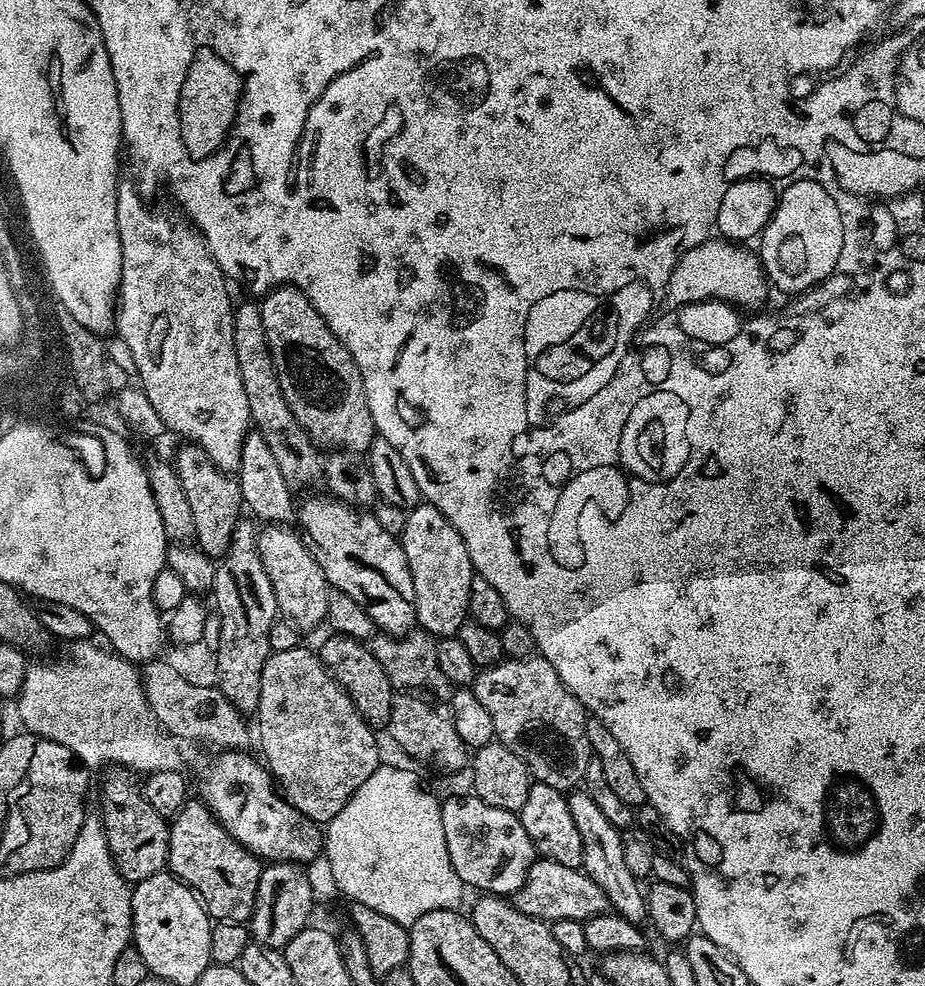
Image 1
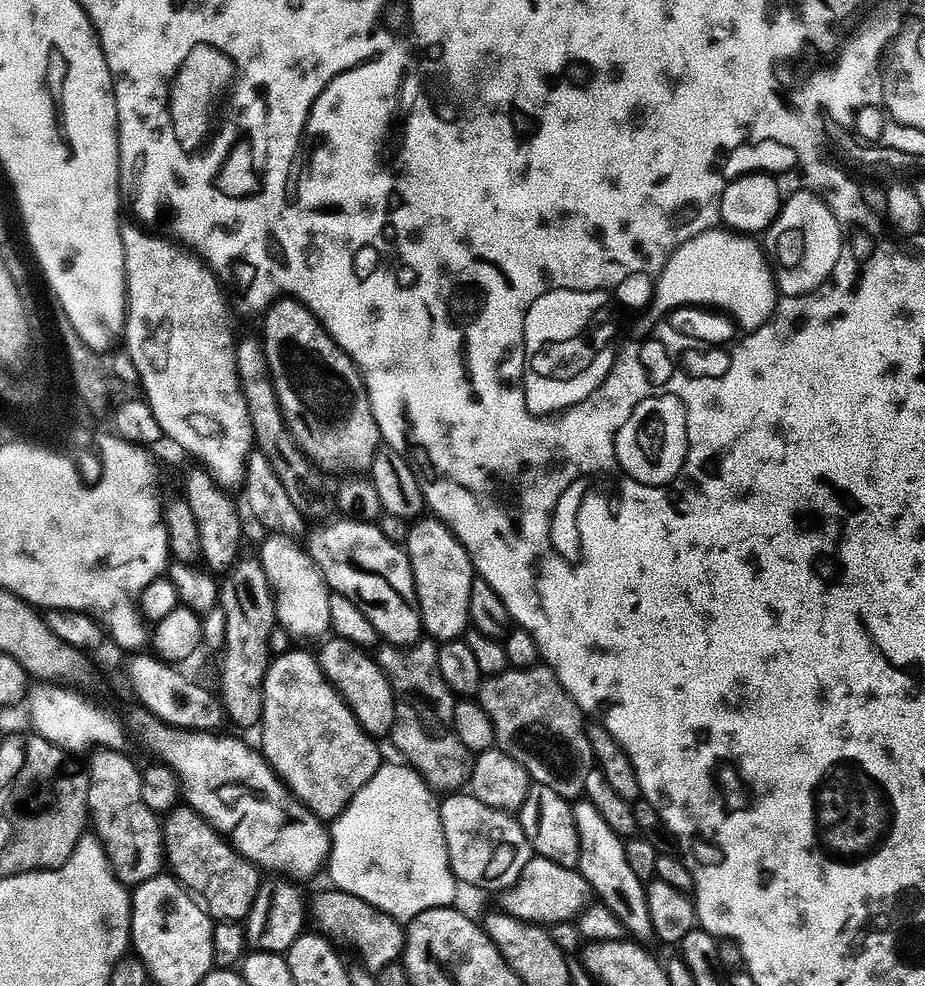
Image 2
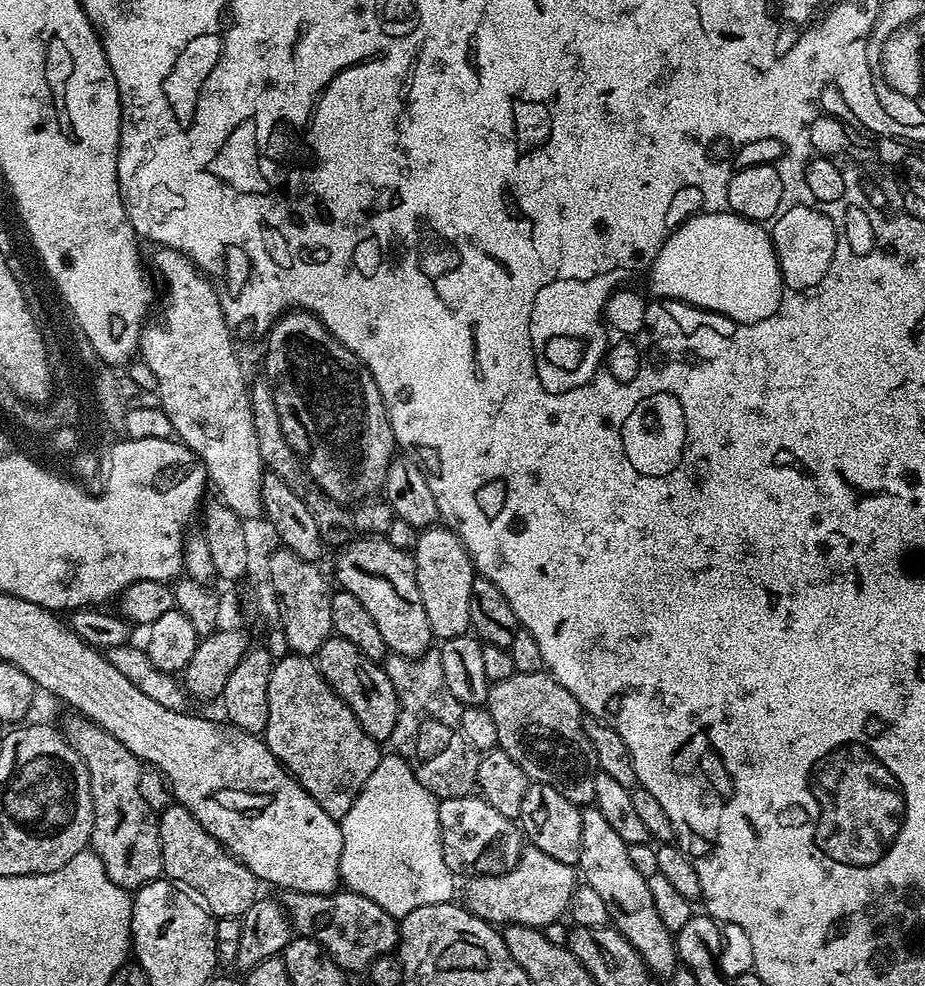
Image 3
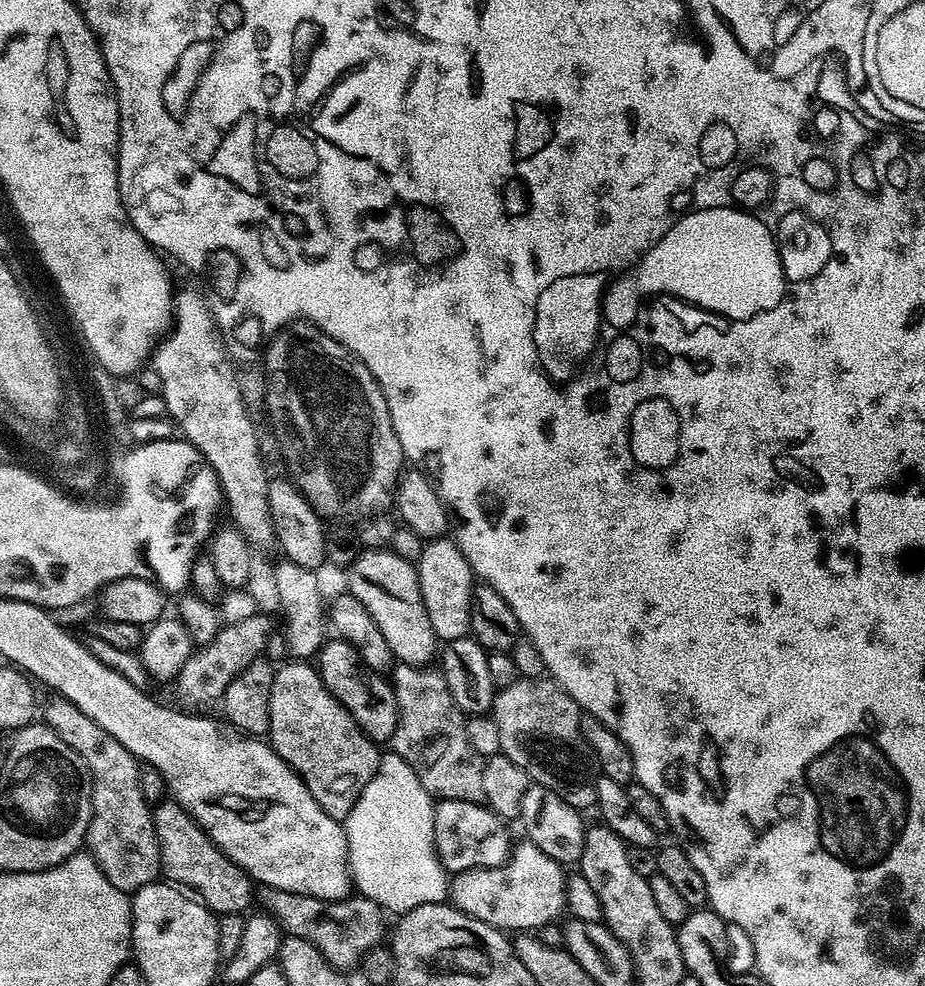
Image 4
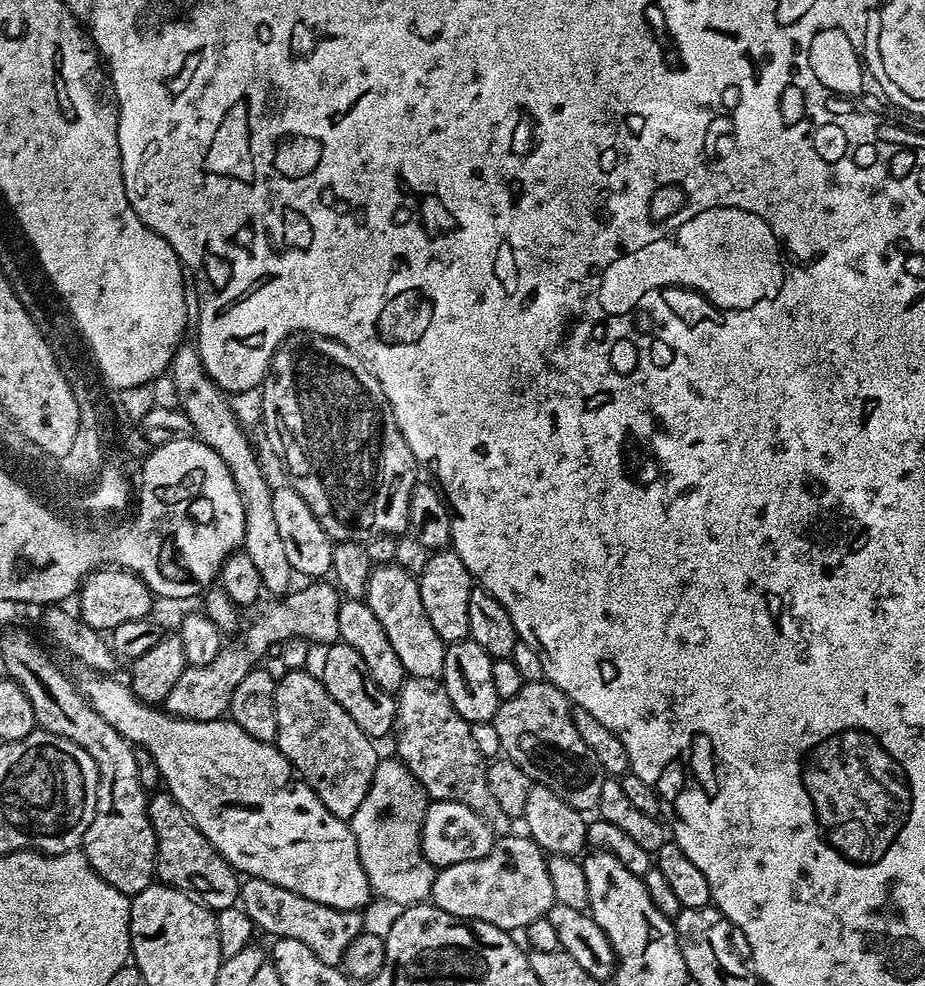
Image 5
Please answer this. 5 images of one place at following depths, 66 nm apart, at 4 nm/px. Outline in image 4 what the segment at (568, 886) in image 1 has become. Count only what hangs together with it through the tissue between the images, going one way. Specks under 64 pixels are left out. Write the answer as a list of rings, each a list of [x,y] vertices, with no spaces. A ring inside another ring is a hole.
[[[527,842],[511,849],[508,861],[497,868],[471,868],[465,872],[457,872],[450,880],[450,903],[459,912],[465,912],[468,916],[478,918],[486,922],[492,928],[509,930],[508,928],[520,928],[516,930],[538,930],[543,924],[553,923],[559,912],[565,911],[564,882],[565,869],[554,858],[542,854],[538,846]]]

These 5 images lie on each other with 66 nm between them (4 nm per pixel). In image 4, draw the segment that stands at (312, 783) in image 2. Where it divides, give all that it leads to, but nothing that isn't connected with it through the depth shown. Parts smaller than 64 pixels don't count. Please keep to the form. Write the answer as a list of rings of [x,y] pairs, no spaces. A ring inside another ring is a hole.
[[[284,662],[276,668],[274,686],[270,690],[270,726],[267,739],[272,749],[302,778],[314,802],[318,802],[318,806],[322,806],[322,810],[330,814],[330,818],[342,822],[348,817],[350,810],[354,810],[354,802],[358,802],[362,790],[366,790],[366,782],[374,778],[382,752],[357,726],[354,718],[350,718],[350,714],[336,701],[334,694],[326,690],[319,671],[310,665],[308,662]]]

